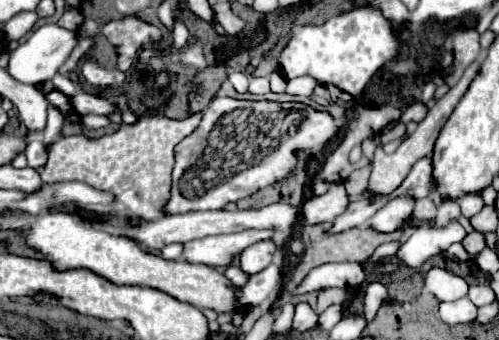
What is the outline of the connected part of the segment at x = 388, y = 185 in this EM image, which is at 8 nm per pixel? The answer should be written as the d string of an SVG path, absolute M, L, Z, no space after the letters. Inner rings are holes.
M479 60L473 62L473 64L465 70L465 74L461 76L461 80L459 80L459 82L457 82L457 84L455 84L455 86L453 86L453 88L451 88L451 90L427 112L425 120L419 122L417 130L409 136L409 140L405 140L393 154L385 154L381 146L375 150L373 164L371 164L371 178L369 178L369 186L367 186L369 198L375 198L377 194L391 194L393 190L397 190L397 186L401 186L401 182L407 178L407 174L409 174L409 170L413 168L413 164L415 164L417 160L421 160L421 158L433 154L433 146L435 146L435 140L437 140L439 132L443 130L443 126L445 126L445 122L449 120L451 112L455 110L457 102L459 102L459 100L463 98L463 94L467 92L471 80L473 80L475 74L477 74L477 68L479 68Z

